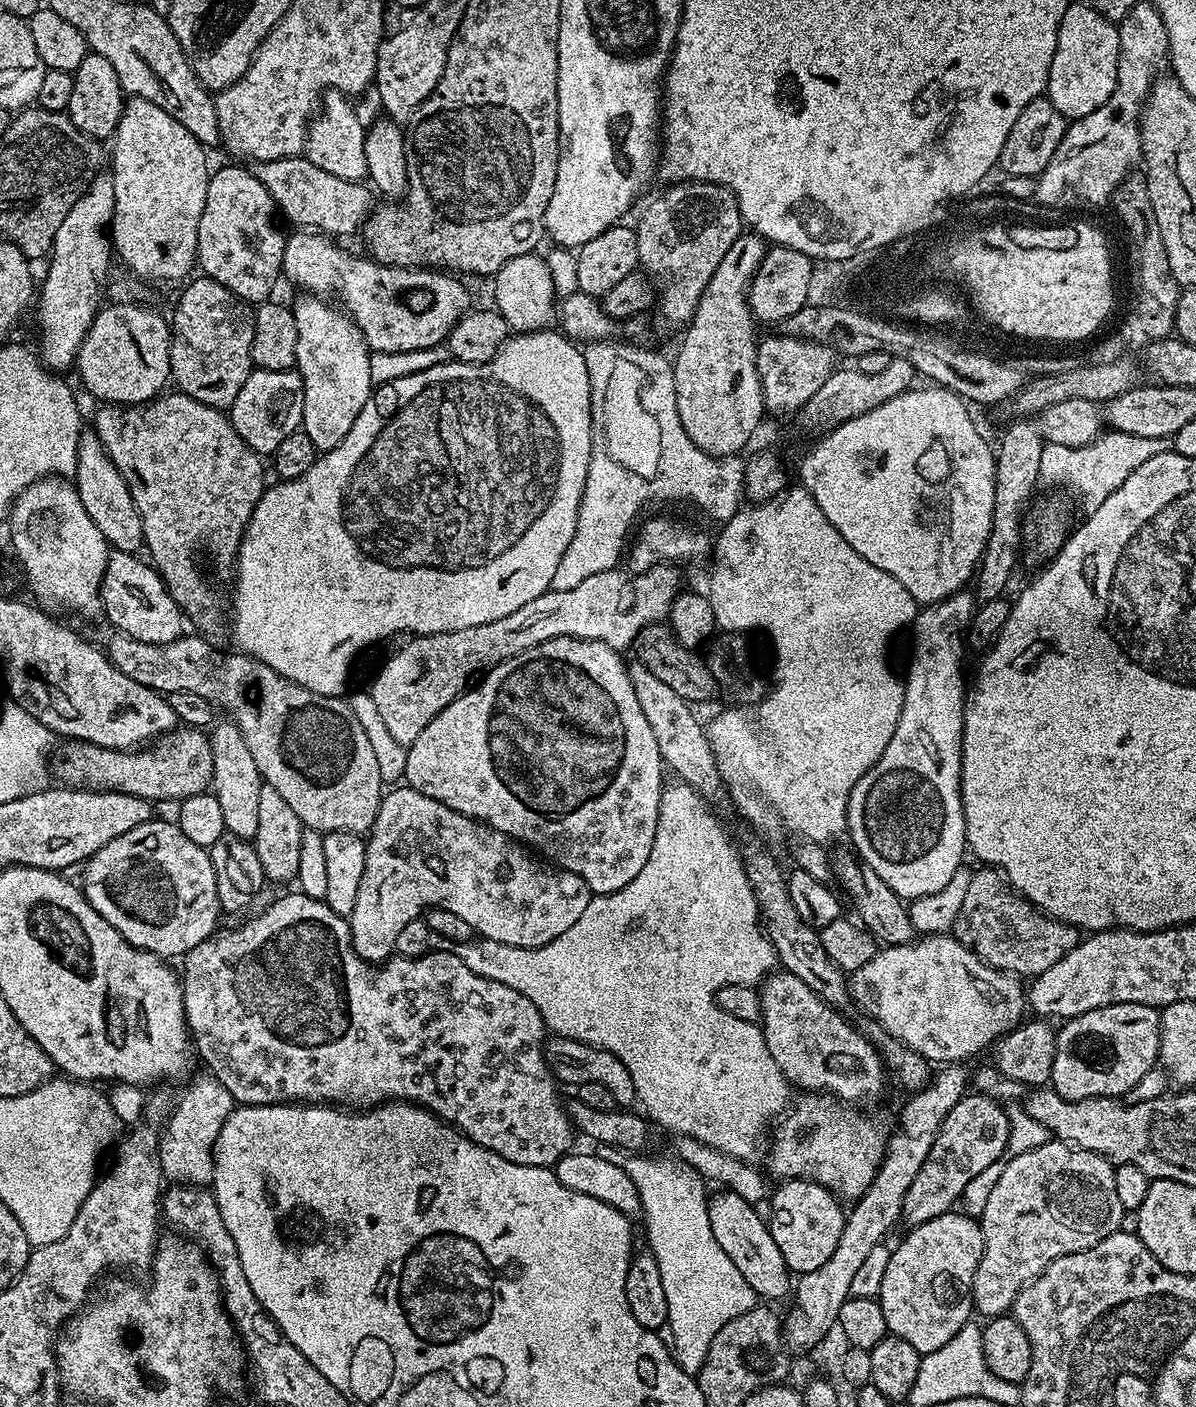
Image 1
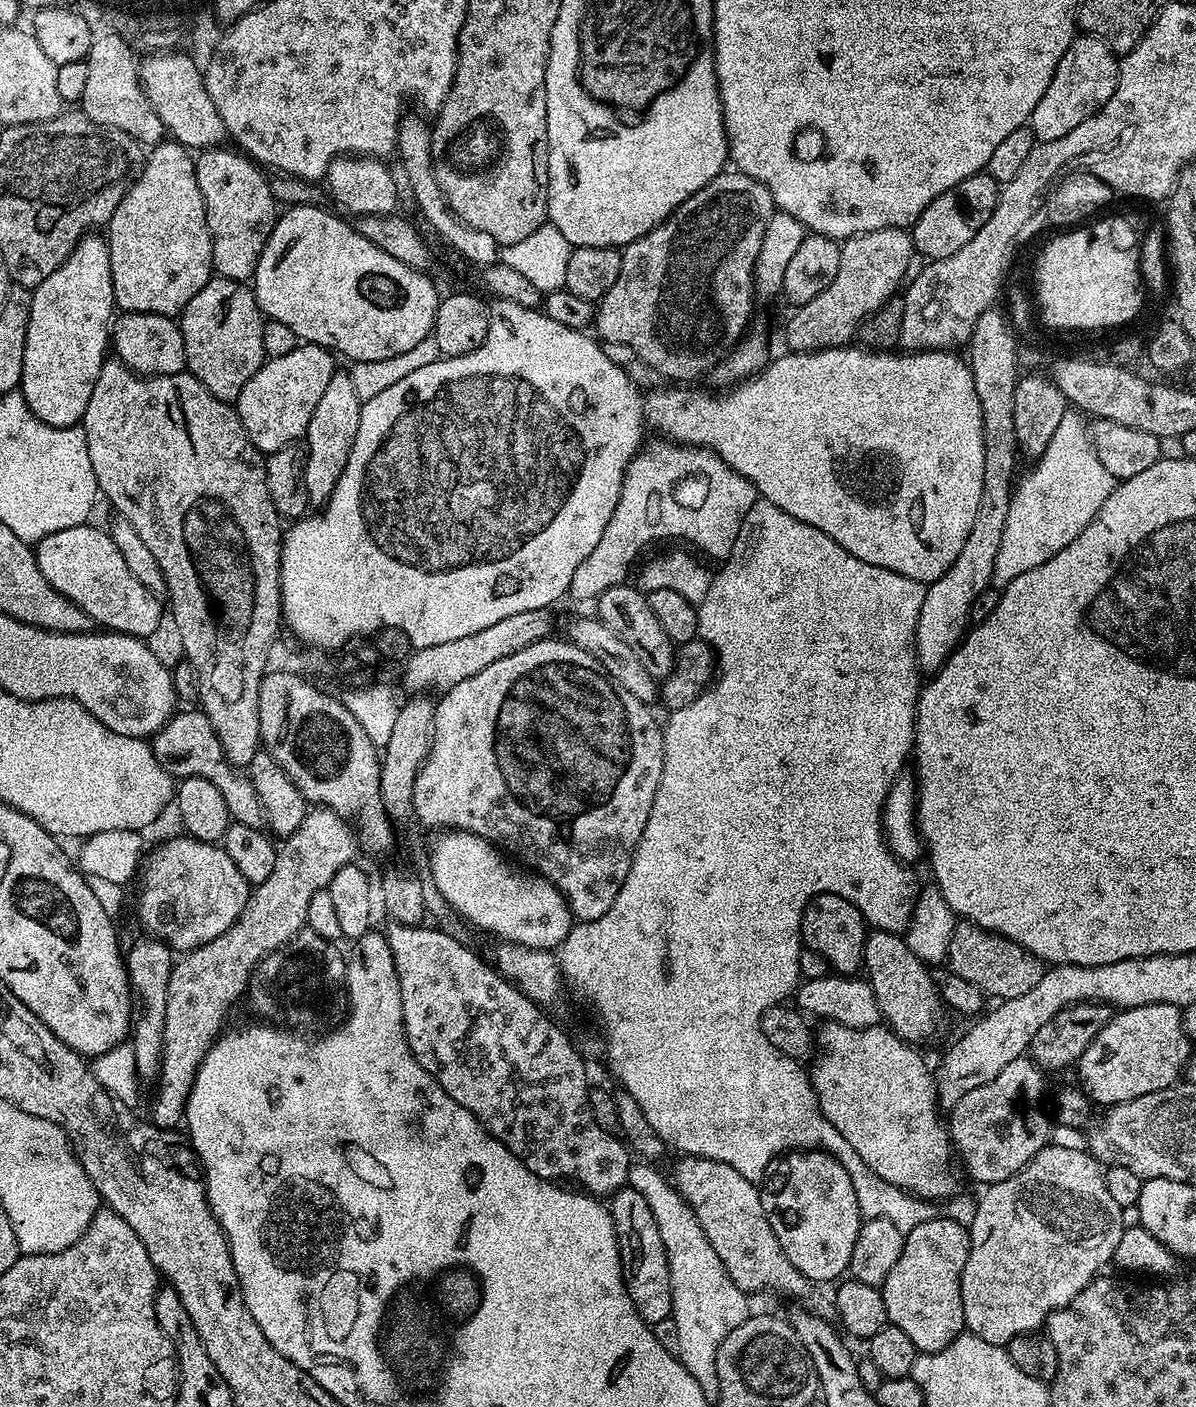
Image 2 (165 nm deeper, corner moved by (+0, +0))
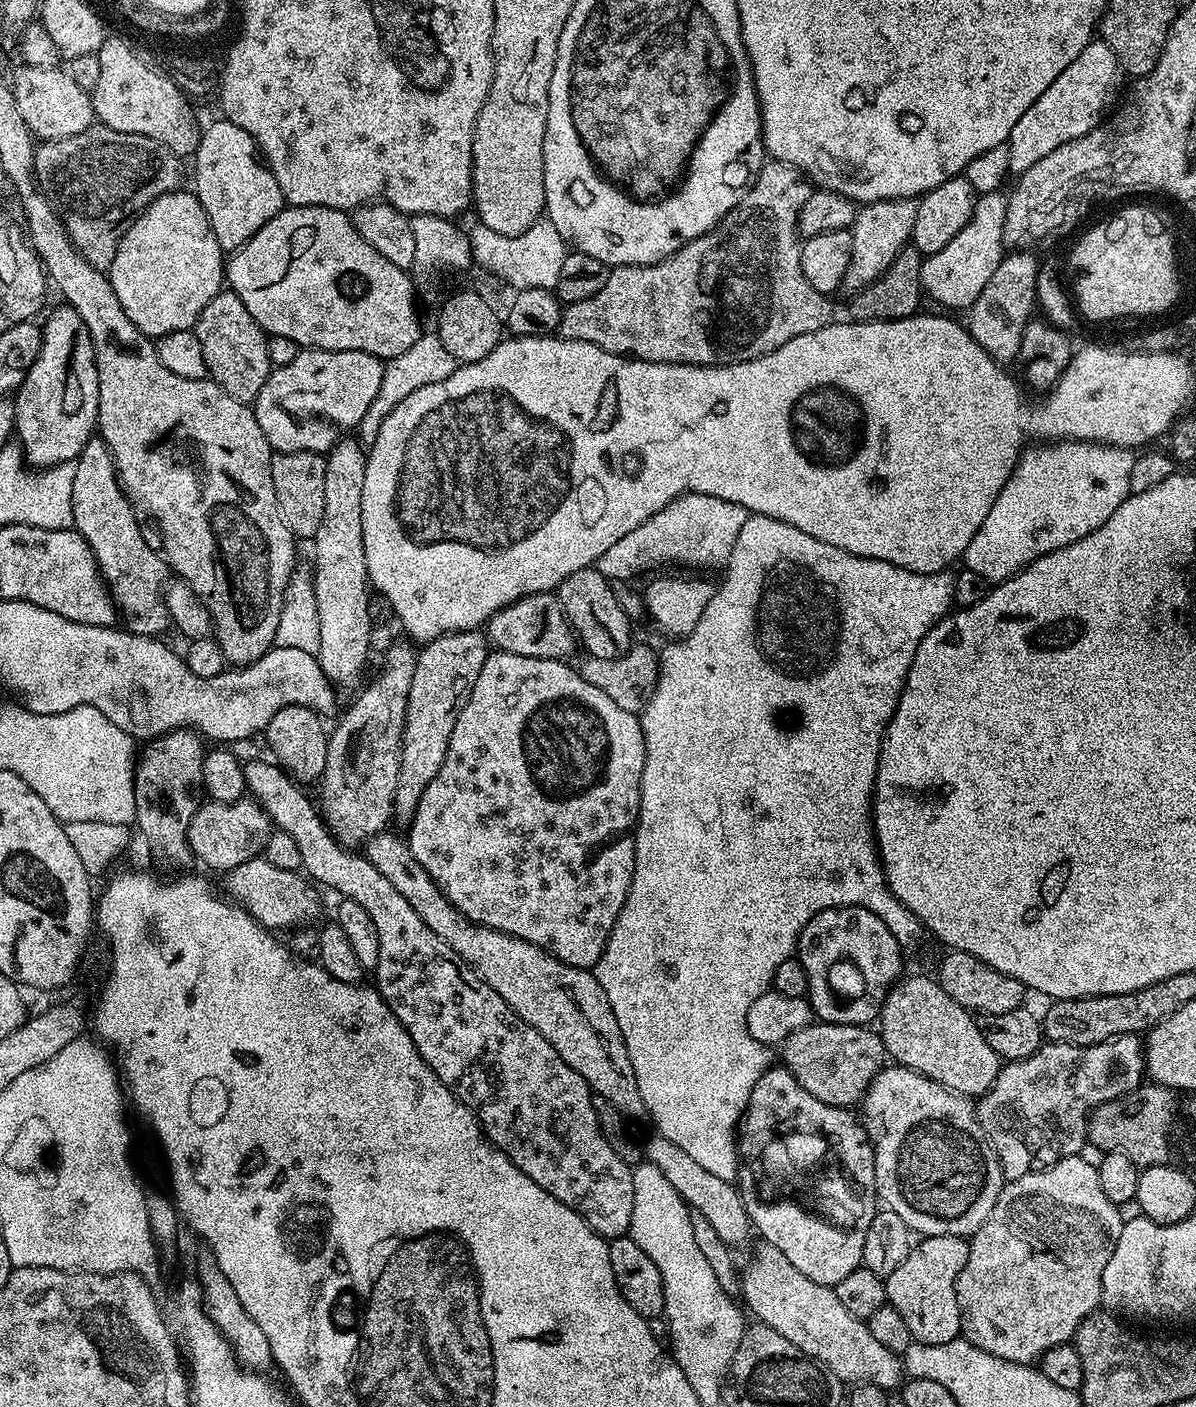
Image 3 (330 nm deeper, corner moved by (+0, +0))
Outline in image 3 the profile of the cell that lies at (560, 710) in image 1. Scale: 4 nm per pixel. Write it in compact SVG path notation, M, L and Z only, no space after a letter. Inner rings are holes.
M499 650L489 651L482 666L482 674L478 674L478 682L474 682L474 690L454 726L454 734L450 734L450 746L446 750L442 770L438 770L434 782L426 786L422 802L418 802L418 810L407 827L406 841L409 850L426 868L426 873L436 880L448 901L468 920L544 948L551 956L556 956L571 968L595 969L634 878L635 839L616 839L623 832L631 833L639 821L640 787L645 762L646 742L639 715L630 710L622 710L622 706L618 706L614 698L609 698L604 691L598 690L598 686L582 678L580 671L573 665L571 668L564 660L530 658Z

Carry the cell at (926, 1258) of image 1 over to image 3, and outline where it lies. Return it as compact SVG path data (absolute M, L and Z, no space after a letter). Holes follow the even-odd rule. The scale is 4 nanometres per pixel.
M926 1236L913 1243L910 1254L894 1274L886 1277L887 1303L902 1314L918 1344L941 1344L961 1335L960 1307L956 1297L956 1279L966 1266L969 1241L962 1236Z

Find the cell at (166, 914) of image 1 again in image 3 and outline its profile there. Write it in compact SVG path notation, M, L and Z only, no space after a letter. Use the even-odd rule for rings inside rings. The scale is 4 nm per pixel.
M263 855L255 856L250 862L242 862L242 866L227 873L226 880L227 895L245 908L263 928L296 928L299 924L312 924L320 916L320 896L315 892L313 881L299 871L278 870L278 866L265 860Z

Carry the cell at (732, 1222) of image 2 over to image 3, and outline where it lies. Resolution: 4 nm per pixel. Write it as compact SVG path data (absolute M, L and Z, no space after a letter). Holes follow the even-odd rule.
M763 1242L757 1243L757 1245L752 1261L746 1266L743 1265L742 1268L740 1296L746 1308L746 1303L748 1303L747 1311L749 1313L752 1311L756 1315L753 1317L759 1323L770 1326L770 1330L778 1330L778 1334L782 1334L782 1338L786 1338L786 1342L794 1342L794 1346L798 1346L798 1350L802 1350L802 1354L806 1354L817 1364L823 1366L837 1381L843 1382L845 1385L873 1384L885 1390L892 1390L892 1387L895 1389L905 1379L906 1368L901 1357L897 1353L886 1350L886 1346L880 1345L875 1340L874 1334L870 1334L867 1323L854 1318L854 1314L849 1314L842 1306L842 1302L838 1302L835 1291L829 1285L810 1282L810 1278L806 1278L806 1274L802 1274L802 1270L797 1270L787 1260L786 1254L782 1254L782 1250L778 1250L778 1246L770 1246Z

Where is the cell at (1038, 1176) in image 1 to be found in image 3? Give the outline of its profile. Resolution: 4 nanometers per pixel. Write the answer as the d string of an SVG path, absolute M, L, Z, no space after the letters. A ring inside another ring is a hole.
M1067 1156L1054 1162L1040 1172L1031 1172L1017 1180L1005 1183L1000 1191L998 1202L994 1202L994 1210L990 1210L990 1218L982 1222L982 1226L970 1238L966 1266L956 1279L956 1297L960 1307L960 1330L963 1339L969 1340L978 1350L986 1350L986 1354L994 1354L998 1358L1006 1358L1006 1362L1018 1362L1029 1366L1035 1365L1040 1357L1059 1344L1069 1343L1075 1337L1078 1326L1091 1312L1097 1311L1102 1304L1102 1270L1106 1270L1106 1262L1110 1262L1110 1254L1114 1254L1114 1246L1118 1246L1118 1234L1122 1234L1125 1217L1120 1216L1121 1209L1102 1190L1102 1182L1098 1182L1098 1170L1090 1166L1090 1162L1082 1162L1080 1156Z

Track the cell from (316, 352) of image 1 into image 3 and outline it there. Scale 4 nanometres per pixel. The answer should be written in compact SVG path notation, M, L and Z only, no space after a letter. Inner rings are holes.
M341 438L326 456L326 506L322 514L322 526L318 526L314 537L316 560L314 559L314 598L318 602L318 634L320 645L315 652L316 660L329 679L340 684L350 684L358 679L368 664L368 647L372 644L374 625L367 609L370 593L366 550L362 546L362 485L366 479L365 445L359 439Z

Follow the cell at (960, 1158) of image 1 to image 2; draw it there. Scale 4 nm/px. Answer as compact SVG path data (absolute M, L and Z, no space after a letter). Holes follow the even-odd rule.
M1025 1054L1014 1058L998 1074L998 1078L990 1078L986 1086L978 1086L978 1090L970 1090L958 1098L958 1102L950 1110L952 1120L947 1121L950 1139L955 1155L964 1163L968 1176L977 1180L980 1186L997 1184L1022 1170L1038 1154L1050 1140L1050 1116L1044 1113L1040 1099L1044 1096L1045 1073L1032 1061L1031 1055Z

